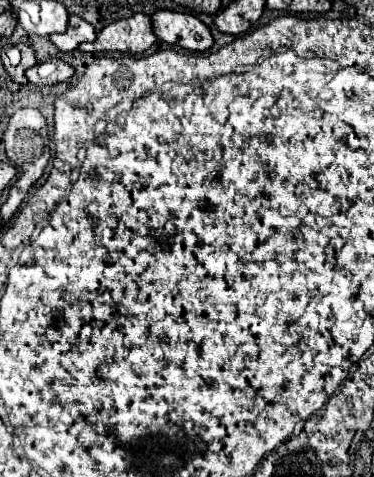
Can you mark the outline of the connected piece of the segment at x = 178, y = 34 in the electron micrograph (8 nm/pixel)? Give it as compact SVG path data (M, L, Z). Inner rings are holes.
M157 10L151 16L151 22L157 40L161 42L177 44L193 52L205 52L213 44L209 28L193 14L175 12L175 10Z

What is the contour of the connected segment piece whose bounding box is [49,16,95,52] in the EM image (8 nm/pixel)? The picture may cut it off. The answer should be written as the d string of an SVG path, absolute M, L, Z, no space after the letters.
M69 16L69 26L61 34L49 36L49 40L61 50L61 52L71 52L75 50L81 42L93 42L95 30L89 22L85 22L79 16Z

